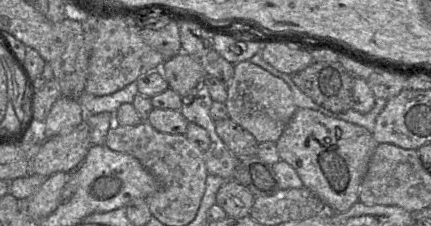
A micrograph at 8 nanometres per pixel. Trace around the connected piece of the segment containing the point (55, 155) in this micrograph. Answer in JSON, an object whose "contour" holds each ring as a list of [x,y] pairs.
{"contour":[[[84,121],[68,133],[45,139],[32,159],[32,173],[49,177],[57,172],[75,171],[91,147],[90,131]]]}

